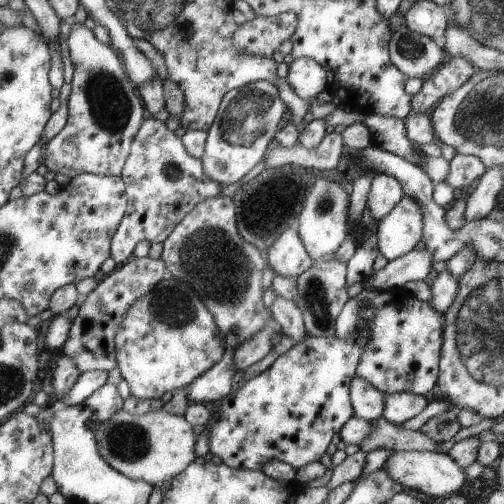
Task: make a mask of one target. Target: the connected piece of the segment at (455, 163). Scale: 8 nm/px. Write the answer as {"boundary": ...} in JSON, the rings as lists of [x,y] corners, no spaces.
{"boundary":[[[458,153],[450,162],[451,168],[445,184],[462,190],[471,189],[476,182],[487,172],[487,165],[473,155]]]}

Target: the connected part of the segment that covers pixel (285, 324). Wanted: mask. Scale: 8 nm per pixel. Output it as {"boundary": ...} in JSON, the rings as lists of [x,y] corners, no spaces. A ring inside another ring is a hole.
{"boundary":[[[277,295],[269,310],[271,311],[271,316],[281,327],[282,334],[290,336],[296,342],[304,339],[307,329],[304,323],[303,313],[294,301]]]}

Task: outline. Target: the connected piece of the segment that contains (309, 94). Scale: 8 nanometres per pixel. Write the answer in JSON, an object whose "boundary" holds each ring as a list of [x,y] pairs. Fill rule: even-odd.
{"boundary":[[[301,57],[290,64],[287,82],[302,99],[318,97],[318,94],[328,90],[326,70],[316,60]]]}

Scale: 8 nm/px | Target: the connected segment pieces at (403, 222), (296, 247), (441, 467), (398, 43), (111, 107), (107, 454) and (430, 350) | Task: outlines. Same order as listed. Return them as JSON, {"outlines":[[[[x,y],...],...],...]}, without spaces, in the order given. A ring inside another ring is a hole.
{"outlines":[[[[409,195],[374,226],[379,252],[388,261],[411,252],[423,238],[422,206]]],[[[288,229],[280,234],[280,238],[268,249],[267,265],[275,275],[297,278],[312,264],[312,258],[296,230]]],[[[394,451],[382,467],[386,467],[400,485],[421,491],[435,499],[458,494],[467,482],[465,468],[448,454],[438,451]]],[[[404,24],[393,31],[389,40],[389,56],[400,73],[424,80],[444,62],[448,53],[439,41],[411,32]]],[[[75,16],[64,20],[72,27],[68,36],[70,59],[74,65],[69,116],[65,128],[46,143],[45,166],[49,171],[75,178],[81,173],[120,176],[142,122],[144,107],[138,88],[122,70],[118,52],[103,44],[93,30],[78,24]]],[[[121,409],[106,421],[96,421],[92,430],[95,433],[97,452],[111,468],[127,478],[142,480],[152,486],[160,486],[164,481],[174,479],[195,460],[197,438],[193,427],[183,416],[162,410],[138,416]]],[[[402,287],[383,292],[362,291],[345,304],[337,317],[335,336],[338,339],[348,339],[361,332],[359,325],[361,324],[361,307],[363,304],[371,305],[373,317],[367,324],[369,333],[355,375],[384,395],[406,392],[426,397],[429,392],[435,390],[439,378],[439,361],[443,346],[443,328],[440,323],[442,315],[435,312],[428,301],[417,300]]]]}

